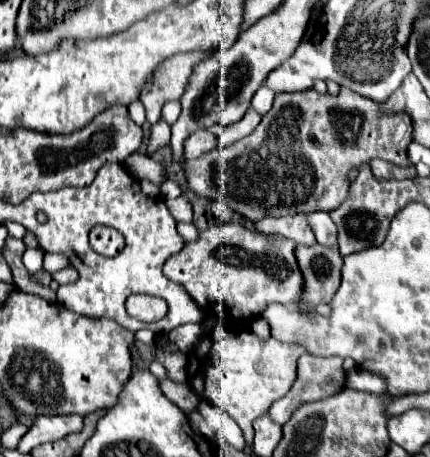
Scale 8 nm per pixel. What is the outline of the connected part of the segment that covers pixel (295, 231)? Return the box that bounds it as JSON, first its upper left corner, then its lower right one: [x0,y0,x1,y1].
[254,214,316,246]

